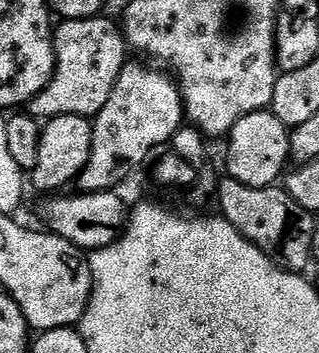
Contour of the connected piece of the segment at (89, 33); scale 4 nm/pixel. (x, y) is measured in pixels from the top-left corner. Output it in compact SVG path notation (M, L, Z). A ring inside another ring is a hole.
M107 16L93 18L69 18L55 26L55 71L49 84L29 104L31 117L50 120L57 116L81 116L94 119L96 114L105 108L109 96L113 92L113 84L121 76L128 65L129 47L123 39L123 31L118 21L110 22Z

